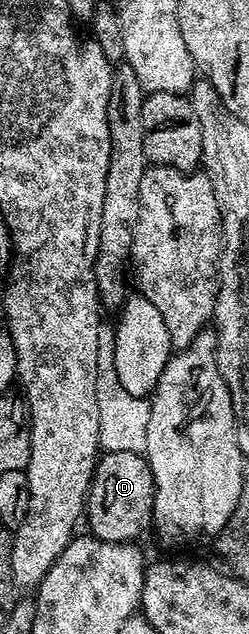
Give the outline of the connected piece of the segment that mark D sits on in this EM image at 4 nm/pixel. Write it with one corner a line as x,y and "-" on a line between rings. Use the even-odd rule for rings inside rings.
106,452
98,456
85,500
85,523
92,536
104,543
125,543
152,526
155,482
151,466
140,452

